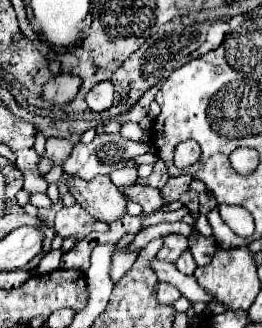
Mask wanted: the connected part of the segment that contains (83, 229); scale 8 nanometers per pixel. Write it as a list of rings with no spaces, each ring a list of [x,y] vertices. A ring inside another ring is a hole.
[[[79,204],[71,206],[71,208],[61,208],[55,216],[55,224],[53,230],[57,236],[61,238],[75,238],[75,242],[83,240],[87,234],[91,232],[107,232],[109,224],[105,222],[97,222],[93,220]]]

